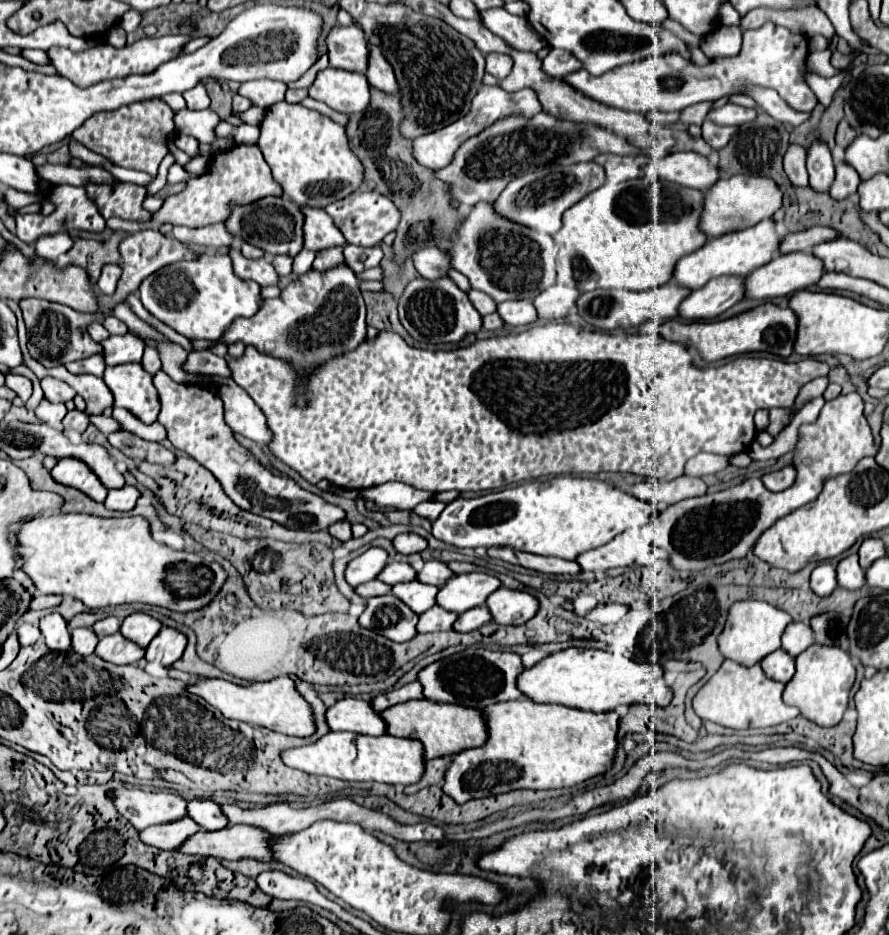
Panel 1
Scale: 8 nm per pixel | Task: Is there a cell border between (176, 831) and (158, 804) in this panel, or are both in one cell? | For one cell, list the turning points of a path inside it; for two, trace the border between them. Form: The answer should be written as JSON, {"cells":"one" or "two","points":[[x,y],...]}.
{"cells":"two","points":[[138,831],[144,830],[149,826],[166,824],[167,822],[174,822],[179,820],[179,818],[186,817],[187,815]]}

